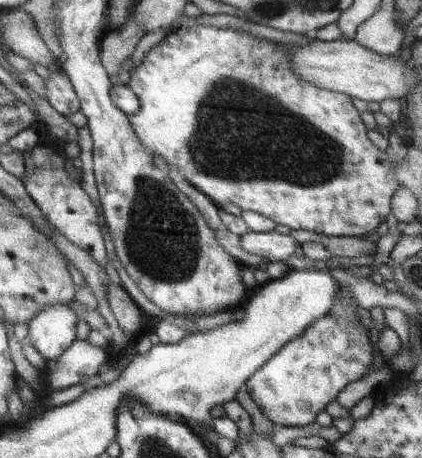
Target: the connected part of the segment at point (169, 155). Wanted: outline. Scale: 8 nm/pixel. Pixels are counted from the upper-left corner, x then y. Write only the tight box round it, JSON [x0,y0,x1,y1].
[126,25,400,236]

